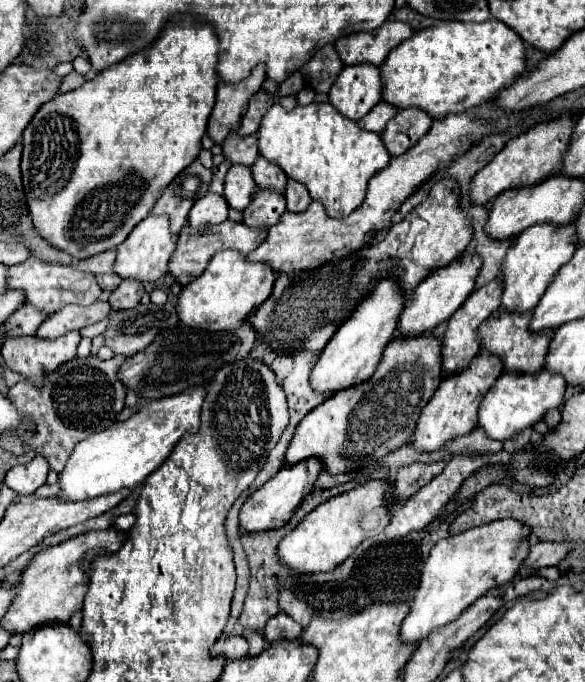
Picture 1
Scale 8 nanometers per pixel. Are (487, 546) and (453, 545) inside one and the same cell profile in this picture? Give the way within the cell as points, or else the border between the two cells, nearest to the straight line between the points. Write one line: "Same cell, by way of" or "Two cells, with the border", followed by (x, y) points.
Same cell, by way of (471, 553)

